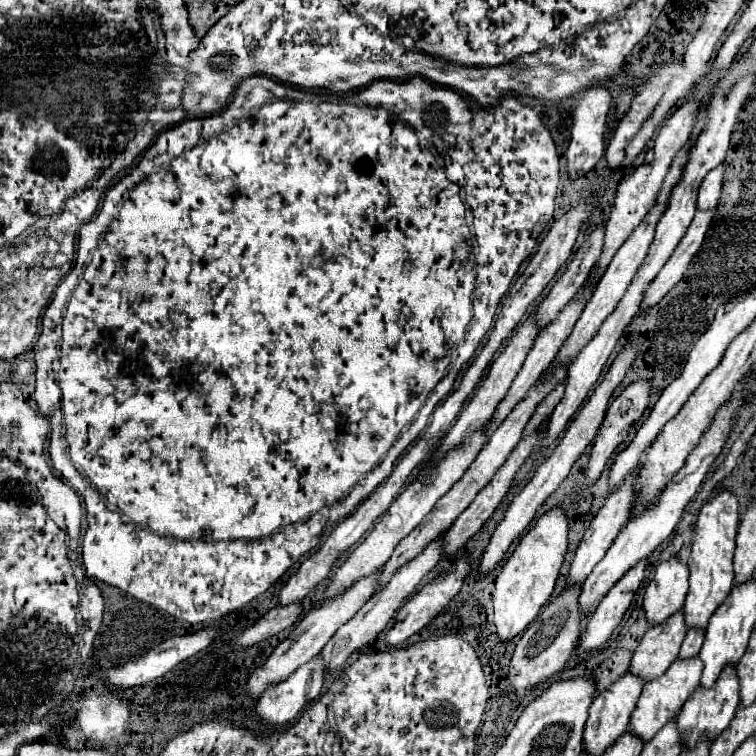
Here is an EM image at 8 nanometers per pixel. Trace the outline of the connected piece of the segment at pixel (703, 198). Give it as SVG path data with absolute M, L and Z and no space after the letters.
M719 164L717 168L713 168L701 182L699 192L697 192L697 210L717 210L719 198L721 198L721 186L723 186L723 172L725 172L725 164Z

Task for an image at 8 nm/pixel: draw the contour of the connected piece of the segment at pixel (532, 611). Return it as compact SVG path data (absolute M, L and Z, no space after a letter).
M563 506L547 510L535 522L535 528L531 528L521 538L513 556L503 564L501 572L497 574L493 604L495 604L497 634L503 642L523 632L527 624L537 618L539 610L551 600L555 582L559 578L559 568L567 554L567 534L569 534L569 518Z

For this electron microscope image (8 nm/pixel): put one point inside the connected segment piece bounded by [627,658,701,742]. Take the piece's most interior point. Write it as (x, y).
(660, 702)

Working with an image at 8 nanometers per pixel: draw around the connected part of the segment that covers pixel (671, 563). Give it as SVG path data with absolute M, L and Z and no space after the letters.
M679 558L661 562L655 570L655 578L649 582L643 596L643 610L649 626L663 624L685 604L689 570Z

